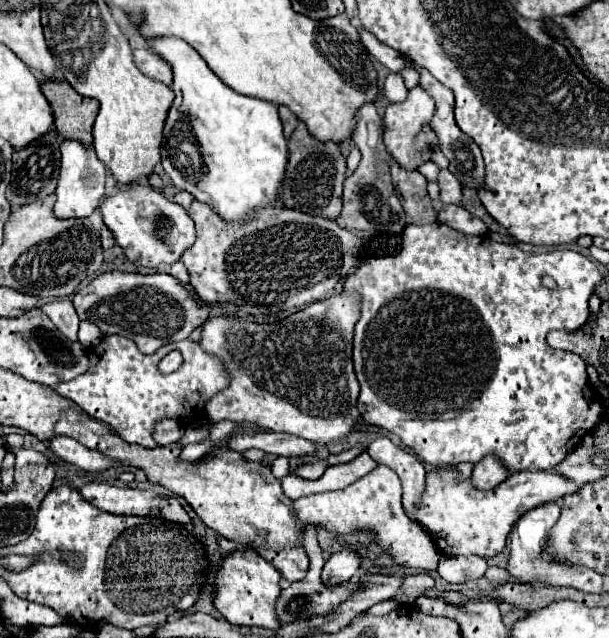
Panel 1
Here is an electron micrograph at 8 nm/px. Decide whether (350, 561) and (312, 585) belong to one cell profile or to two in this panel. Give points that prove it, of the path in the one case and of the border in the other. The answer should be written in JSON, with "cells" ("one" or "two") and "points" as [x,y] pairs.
{"cells":"two","points":[[327,557],[321,573],[321,579],[325,585],[336,587],[337,585],[344,585],[349,581],[357,579]]}

